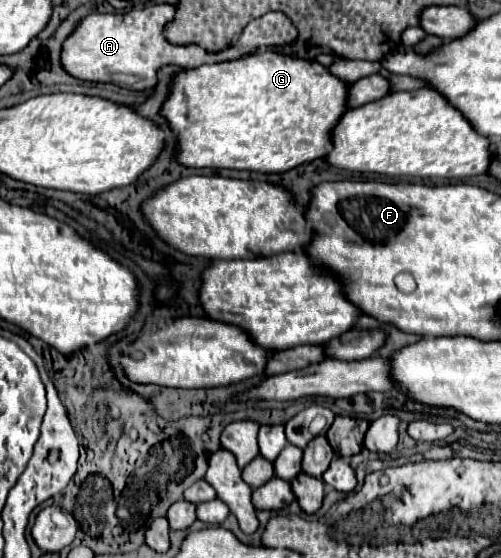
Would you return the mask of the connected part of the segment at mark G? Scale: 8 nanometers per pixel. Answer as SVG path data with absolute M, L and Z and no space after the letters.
M258 51L250 57L236 59L236 61L224 61L224 63L214 63L214 65L202 65L198 69L188 69L176 75L174 85L172 85L172 95L164 103L162 115L170 121L172 129L178 133L178 161L188 167L216 167L216 169L248 169L248 171L262 171L262 173L284 173L290 171L298 165L304 165L308 161L326 157L332 149L332 135L342 119L342 115L348 111L348 95L350 95L350 83L342 81L334 73L328 71L328 67L320 65L318 61L306 61L306 59L296 59L278 51Z

